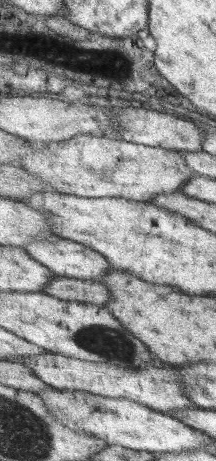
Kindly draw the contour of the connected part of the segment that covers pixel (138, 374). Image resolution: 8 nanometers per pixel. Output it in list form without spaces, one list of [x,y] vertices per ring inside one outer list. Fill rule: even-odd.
[[[51,352],[38,356],[26,356],[24,360],[20,360],[20,363],[28,367],[42,381],[56,389],[73,389],[74,391],[87,391],[110,398],[126,398],[164,414],[176,410],[192,410],[197,407],[196,402],[192,401],[186,394],[182,375],[172,369],[152,365],[144,369],[123,368],[110,363],[68,358]]]

